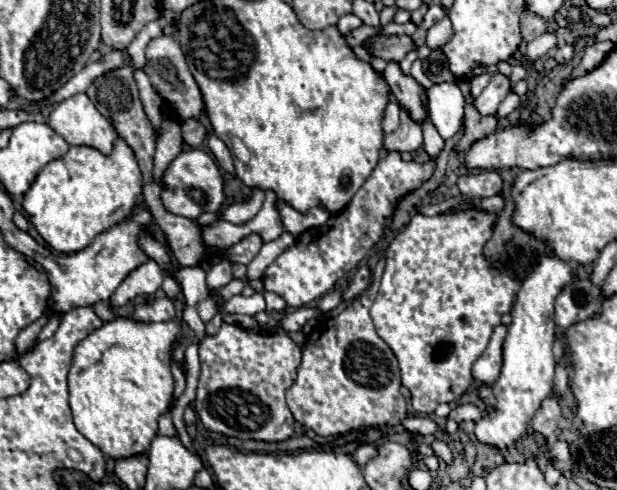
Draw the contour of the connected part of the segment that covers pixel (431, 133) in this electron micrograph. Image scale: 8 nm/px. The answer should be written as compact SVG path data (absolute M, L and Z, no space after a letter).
M428 116L424 118L422 130L424 130L424 150L430 154L430 158L436 158L440 154L440 150L444 148L444 140L436 132L436 128Z

